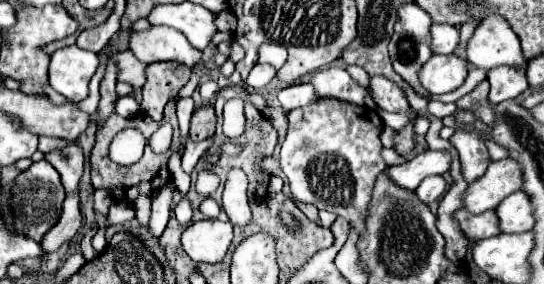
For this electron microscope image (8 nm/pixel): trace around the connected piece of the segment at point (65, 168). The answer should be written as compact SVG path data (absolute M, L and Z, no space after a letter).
M68 142L68 146L56 148L48 154L44 154L44 158L60 172L66 192L68 194L74 192L80 184L82 170L84 170L84 152L82 152L82 148L76 142Z

